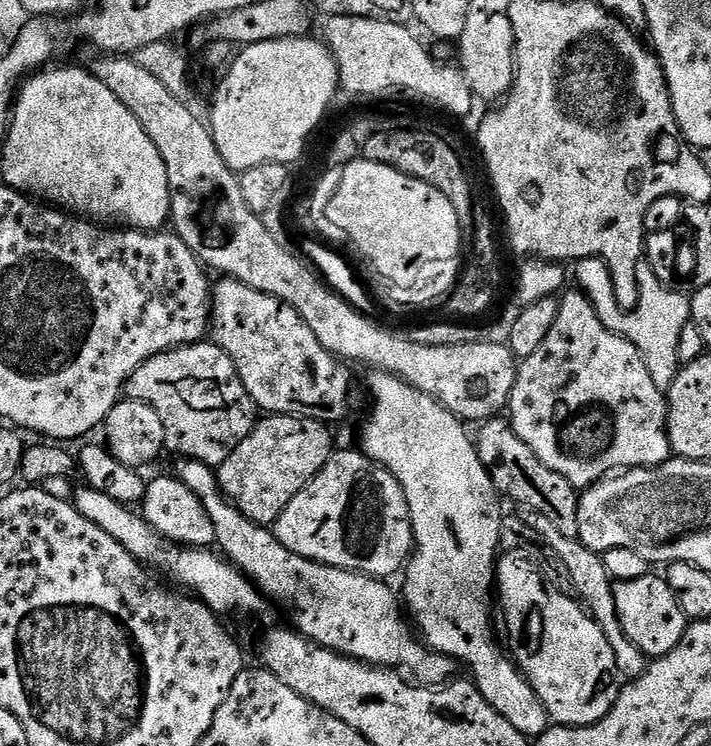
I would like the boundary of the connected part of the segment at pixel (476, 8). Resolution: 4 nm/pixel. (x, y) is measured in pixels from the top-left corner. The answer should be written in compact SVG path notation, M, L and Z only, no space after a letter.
M480 2L473 3L467 15L466 27L458 37L460 44L460 68L480 99L499 101L511 91L515 80L516 35L507 11L496 10Z

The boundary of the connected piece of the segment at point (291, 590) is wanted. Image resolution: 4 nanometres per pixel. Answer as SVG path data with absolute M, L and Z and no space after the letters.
M184 458L179 461L180 465L174 469L174 475L206 506L206 514L214 522L216 531L216 544L219 551L231 563L235 564L269 601L281 604L288 611L291 627L303 636L310 637L314 642L321 644L323 648L333 648L343 656L351 656L354 660L361 660L367 664L377 664L380 668L404 670L408 667L413 672L421 685L443 686L457 675L457 661L451 656L444 656L431 651L423 639L414 631L413 625L406 619L405 609L399 595L392 593L391 583L374 576L364 576L361 572L347 572L344 568L335 568L329 564L319 564L313 560L302 558L298 553L286 550L282 542L278 542L275 531L269 530L263 524L255 524L247 520L245 516L233 506L231 500L224 495L220 488L220 482L213 465L205 464L203 460Z

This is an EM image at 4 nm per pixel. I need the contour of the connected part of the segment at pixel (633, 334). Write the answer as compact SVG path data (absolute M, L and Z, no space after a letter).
M593 258L581 263L576 272L580 279L579 287L586 293L589 302L594 306L600 321L611 330L617 332L622 338L626 338L635 346L646 362L646 370L650 370L650 378L662 390L666 390L674 382L674 378L680 372L682 363L679 356L679 343L682 330L692 319L692 301L687 295L675 292L667 288L660 281L657 273L648 270L644 276L639 277L640 301L638 306L631 310L621 308L616 291L612 285L612 273L608 271L608 265L599 259Z

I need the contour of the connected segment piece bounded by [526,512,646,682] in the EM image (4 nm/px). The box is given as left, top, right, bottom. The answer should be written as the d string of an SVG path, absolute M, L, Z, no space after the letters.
M528 512L526 518L528 518L529 526L560 555L561 562L572 571L572 576L576 579L576 588L580 591L578 593L579 599L585 609L595 616L597 622L602 626L610 646L614 646L614 654L621 677L625 681L631 682L644 675L646 667L644 651L638 646L634 646L634 642L628 640L628 635L622 630L622 626L618 622L618 614L614 606L614 581L606 574L603 559L589 548L585 548L579 539L566 538L566 534L562 534L562 530L558 530L558 526L554 526L554 522L550 522L550 518L546 518L546 514Z

